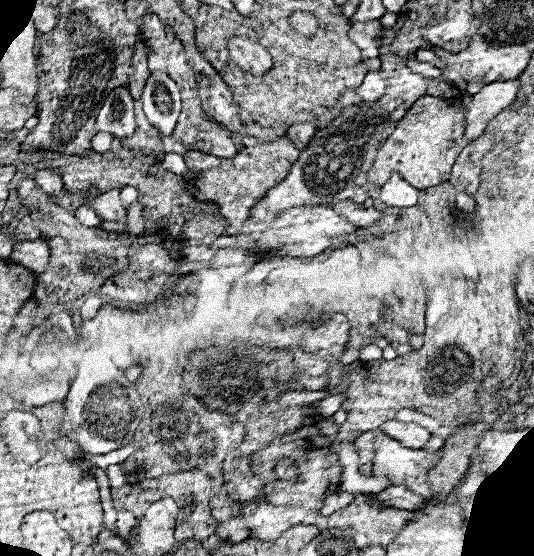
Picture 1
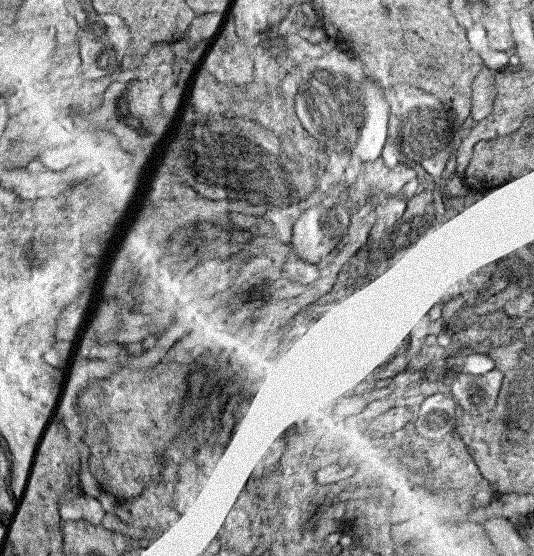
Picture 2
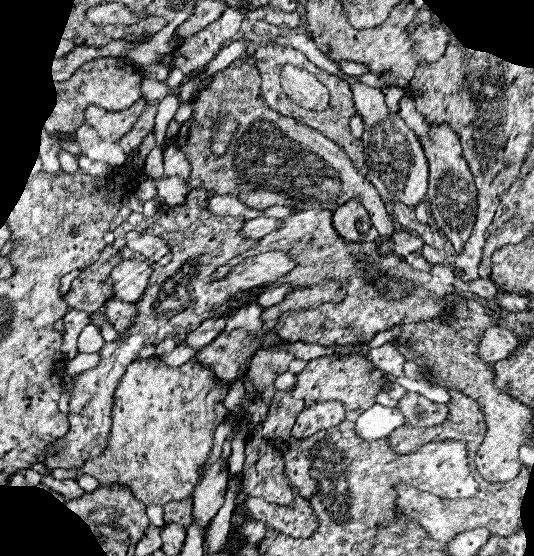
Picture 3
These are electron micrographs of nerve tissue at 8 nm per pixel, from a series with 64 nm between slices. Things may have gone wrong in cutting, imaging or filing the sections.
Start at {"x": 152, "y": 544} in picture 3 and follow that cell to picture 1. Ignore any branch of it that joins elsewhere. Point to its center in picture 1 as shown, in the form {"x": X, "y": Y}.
{"x": 363, "y": 34}

